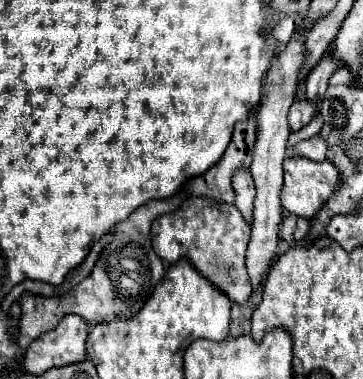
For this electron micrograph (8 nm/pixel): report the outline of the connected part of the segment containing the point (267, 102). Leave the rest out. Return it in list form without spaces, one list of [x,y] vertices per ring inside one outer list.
[[[307,22],[293,40],[287,42],[287,46],[275,56],[267,76],[265,76],[265,92],[261,96],[261,102],[255,110],[257,120],[257,142],[253,148],[253,164],[251,164],[251,176],[255,180],[257,196],[255,196],[255,220],[251,226],[251,240],[247,248],[247,272],[253,290],[257,290],[275,258],[277,242],[279,242],[279,226],[281,226],[281,190],[283,190],[283,160],[287,158],[287,140],[291,134],[291,128],[287,124],[287,112],[289,106],[295,100],[295,92],[299,86],[299,72],[305,64],[305,38],[311,32],[313,22]]]

